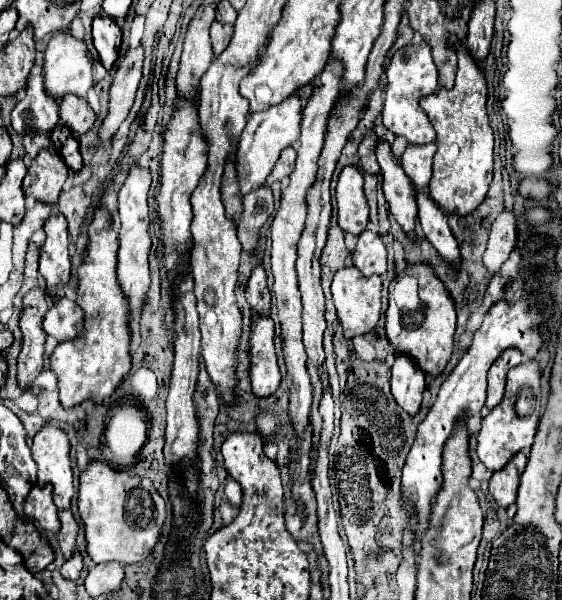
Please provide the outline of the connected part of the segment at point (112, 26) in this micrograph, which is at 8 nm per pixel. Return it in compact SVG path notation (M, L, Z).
M97 16L93 20L93 44L99 52L101 64L107 70L111 70L119 56L119 46L121 46L121 28L113 18Z

